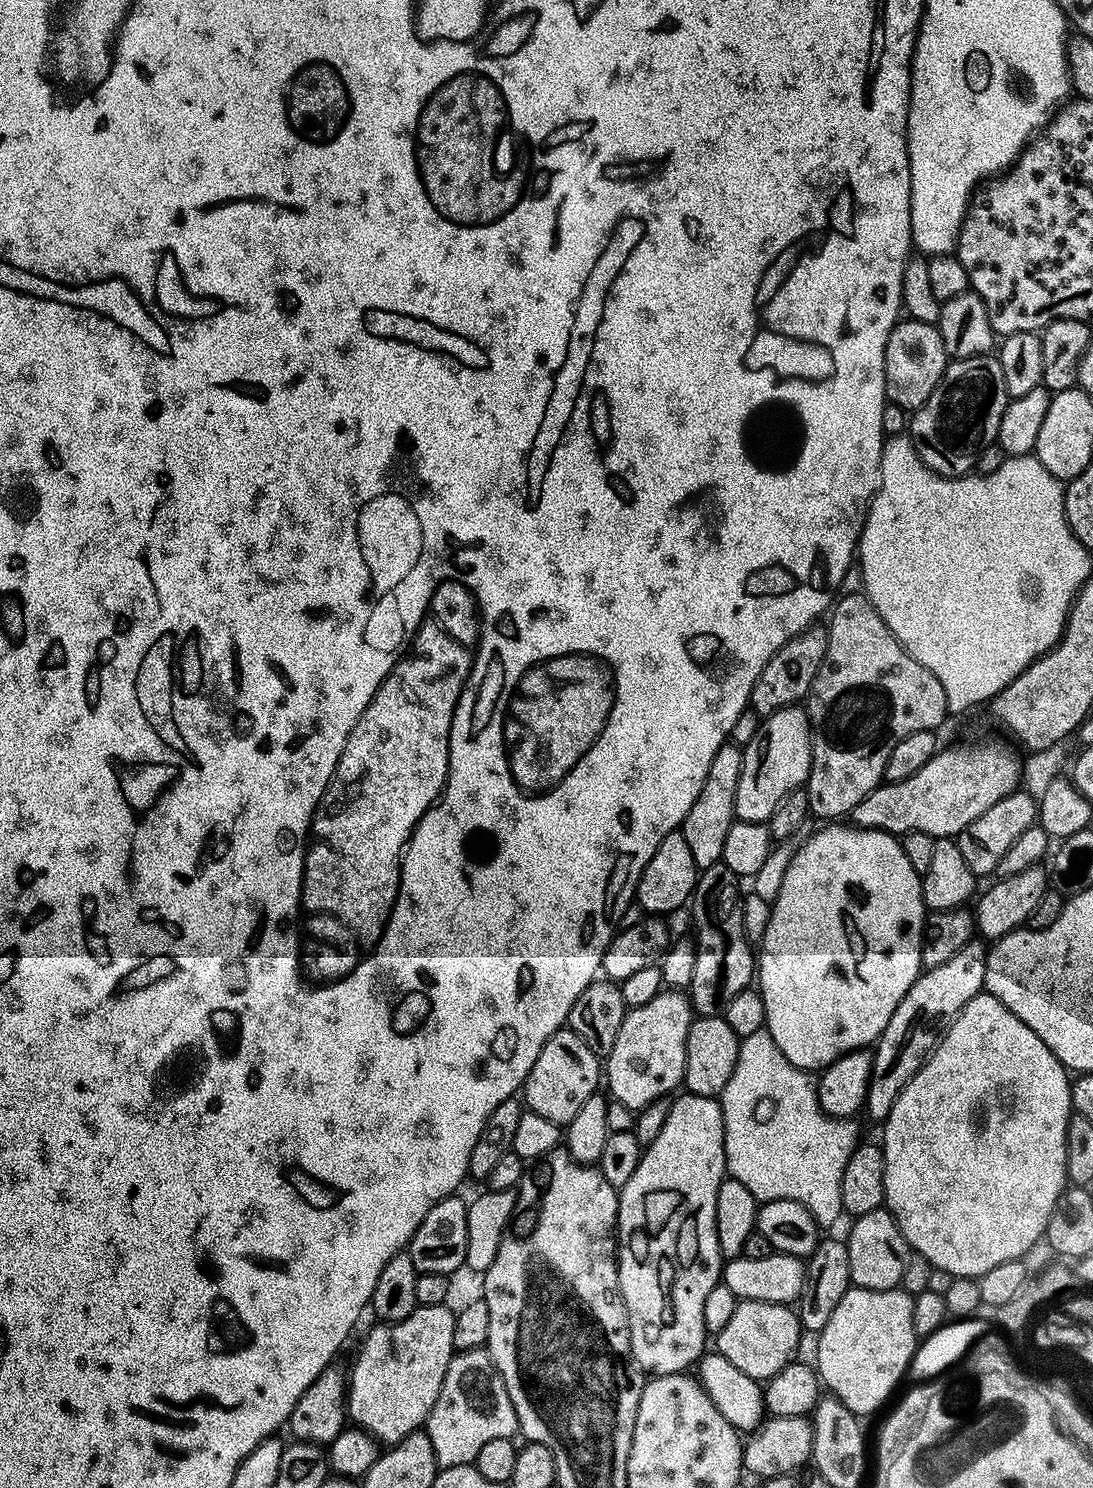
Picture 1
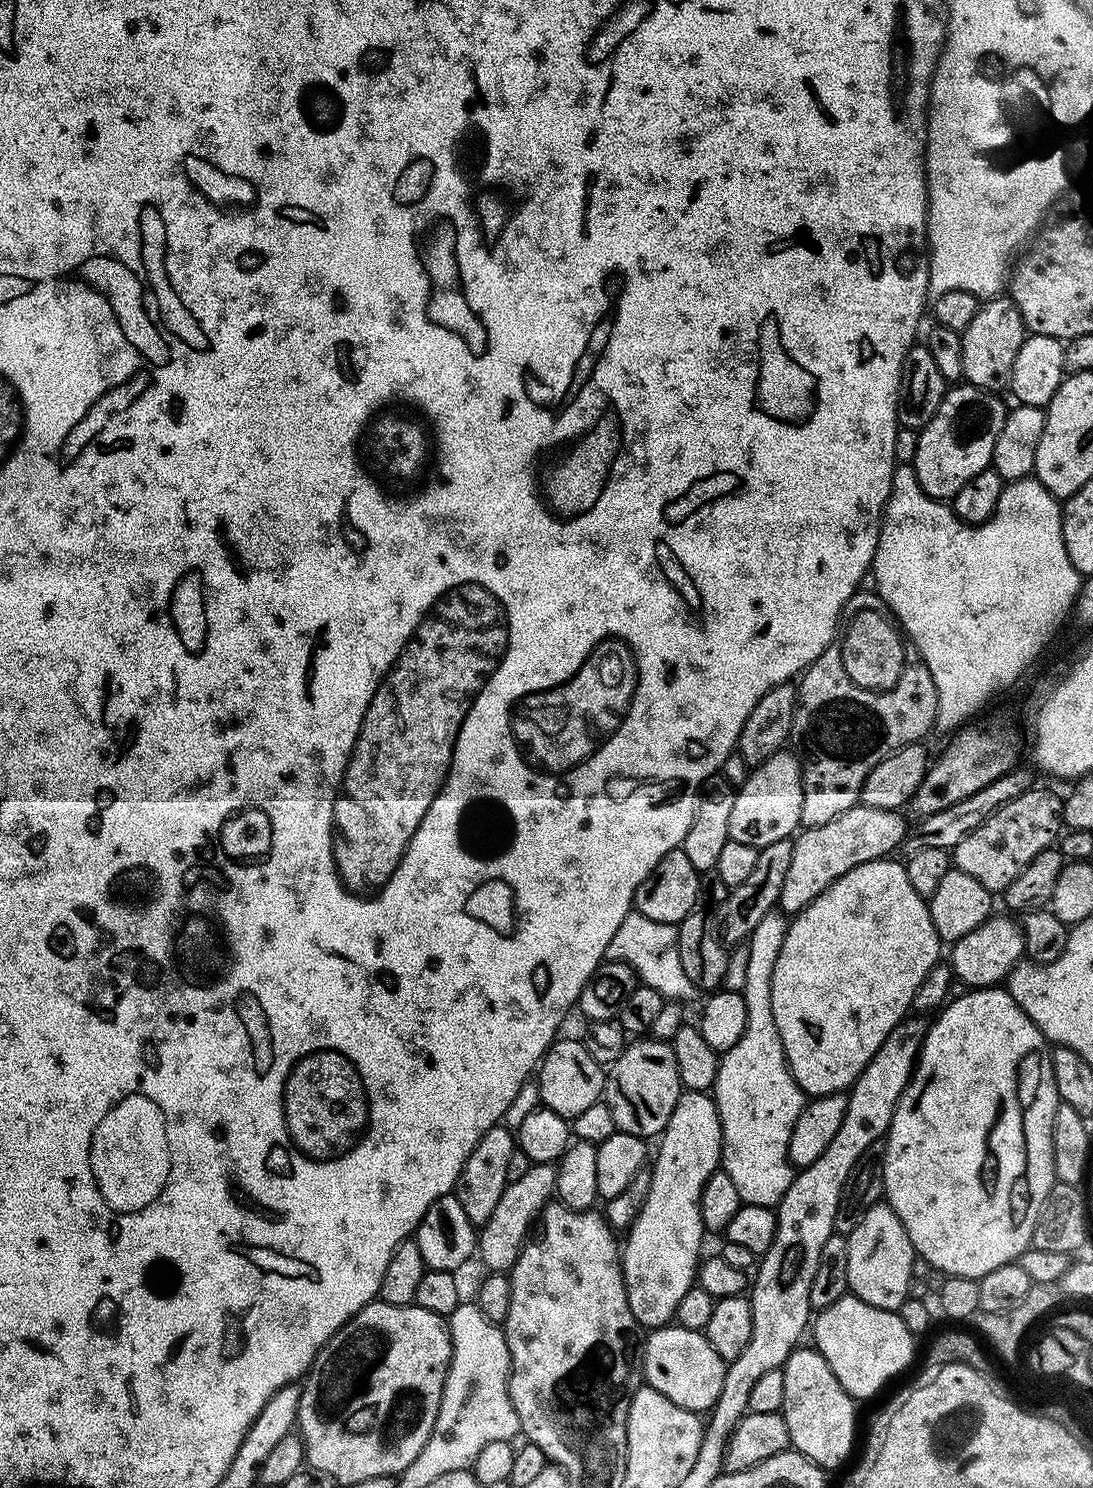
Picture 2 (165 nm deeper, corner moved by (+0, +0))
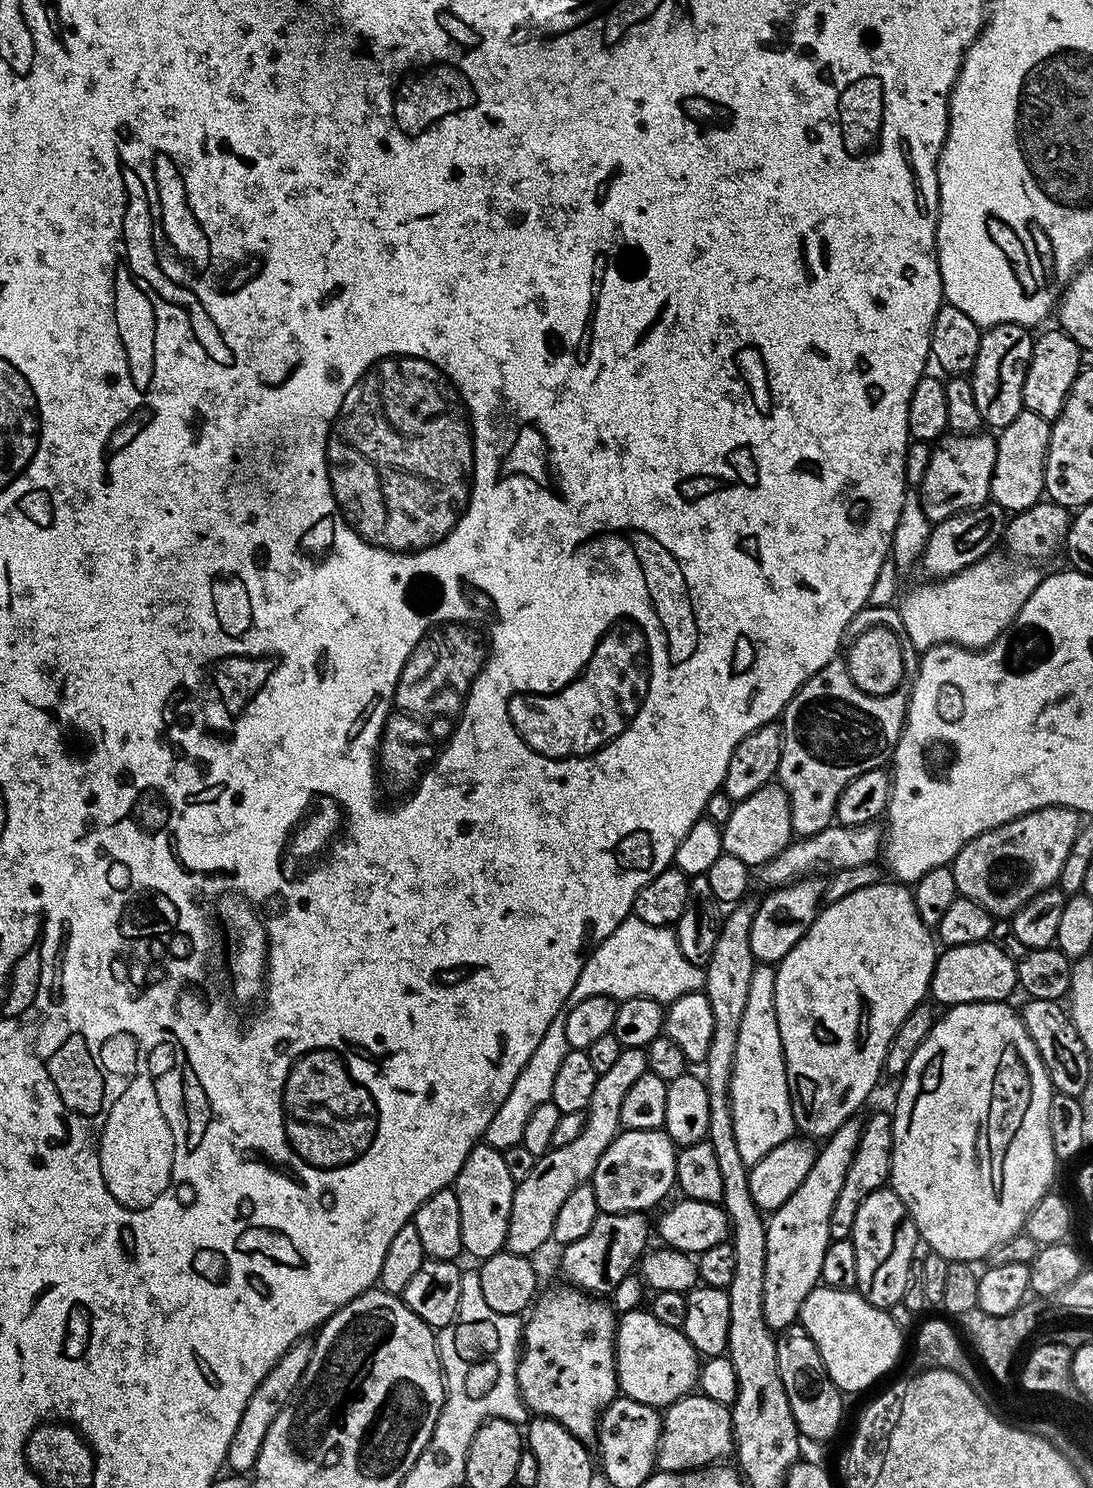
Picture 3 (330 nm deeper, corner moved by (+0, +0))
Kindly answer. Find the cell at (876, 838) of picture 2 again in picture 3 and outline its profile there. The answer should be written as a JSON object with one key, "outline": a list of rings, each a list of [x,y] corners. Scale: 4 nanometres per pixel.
{"outline":[[[816,878],[795,880],[793,884],[784,884],[781,888],[771,889],[764,901],[756,904],[754,922],[750,926],[750,950],[752,957],[759,963],[777,965],[810,930],[816,921],[816,913],[822,907],[824,884]]]}

